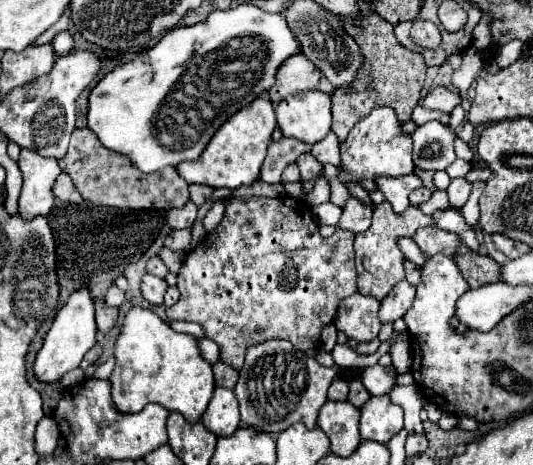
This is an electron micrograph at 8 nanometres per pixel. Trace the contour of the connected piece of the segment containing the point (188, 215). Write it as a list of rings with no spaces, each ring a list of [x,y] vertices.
[[[190,201],[186,207],[182,209],[170,209],[168,211],[168,221],[170,221],[170,227],[172,229],[186,229],[186,227],[192,227],[194,219],[196,219],[196,213],[198,213],[198,207]]]

